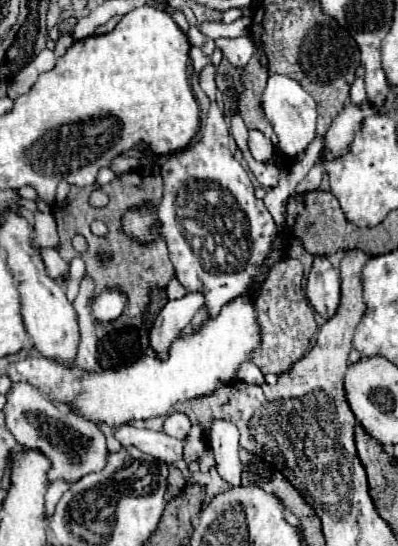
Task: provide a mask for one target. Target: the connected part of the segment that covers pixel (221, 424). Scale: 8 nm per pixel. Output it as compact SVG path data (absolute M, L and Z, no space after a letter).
M213 420L209 432L209 448L215 452L215 462L221 478L231 486L241 482L239 460L239 430L229 420Z

